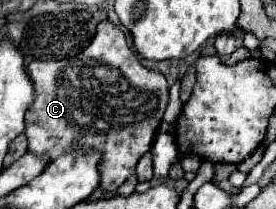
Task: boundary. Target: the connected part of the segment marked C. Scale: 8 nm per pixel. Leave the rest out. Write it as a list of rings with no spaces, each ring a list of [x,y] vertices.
[[[102,21],[96,27],[92,43],[74,59],[50,59],[50,61],[32,61],[26,67],[34,83],[34,103],[26,111],[26,137],[28,149],[38,155],[48,155],[56,159],[72,147],[98,149],[104,153],[102,159],[102,185],[104,191],[116,191],[134,171],[138,159],[150,151],[156,137],[156,129],[162,121],[162,115],[168,105],[168,83],[160,71],[150,71],[142,67],[136,55],[130,51],[124,33],[110,21]]]

